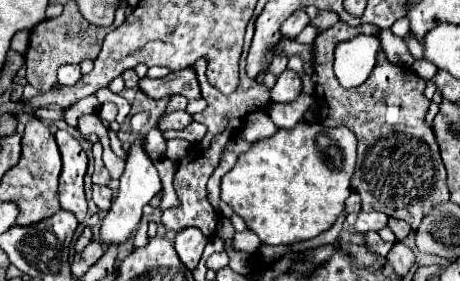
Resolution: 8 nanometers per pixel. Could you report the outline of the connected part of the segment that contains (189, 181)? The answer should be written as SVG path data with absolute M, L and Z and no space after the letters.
M254 22L248 24L246 28L246 36L244 36L244 43L242 48L242 54L240 57L240 86L236 88L236 92L232 92L230 96L224 96L218 88L212 88L212 84L208 82L206 78L206 68L208 68L208 60L198 60L194 64L196 72L198 72L198 82L200 82L200 88L202 88L202 98L208 102L208 108L200 114L194 114L192 118L196 122L202 122L208 132L206 136L192 144L190 152L186 158L182 158L178 162L178 170L174 174L174 188L176 188L176 194L178 194L178 200L180 200L180 206L174 206L174 208L168 208L162 212L162 224L168 228L168 230L182 230L182 228L188 228L188 226L196 226L202 230L204 236L212 236L216 226L218 226L218 220L220 220L220 214L212 208L212 204L208 202L208 192L206 192L206 182L208 178L212 176L214 168L220 164L220 156L226 148L228 142L232 142L240 130L242 130L242 124L244 120L252 114L252 112L258 112L262 110L268 102L270 102L270 90L264 86L264 84L258 84L254 78L250 78L246 74L246 54L248 54L248 48L250 48L250 42L252 42L252 34L254 34Z

